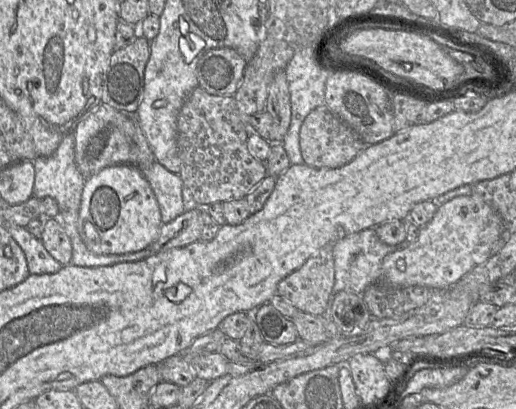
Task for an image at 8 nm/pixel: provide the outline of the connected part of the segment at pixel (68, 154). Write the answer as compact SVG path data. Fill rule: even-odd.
M69 133L62 139L58 148L52 155L48 157L36 156L33 160L35 168L33 196L40 200L45 197L51 197L57 202L59 211L55 216L55 219L64 228L71 240L71 264L79 267L101 267L119 263L141 261L152 256L153 253L150 249L143 249L138 252L122 255L97 255L86 248L77 229L81 197L86 179L78 170L75 162L75 144L75 133Z

